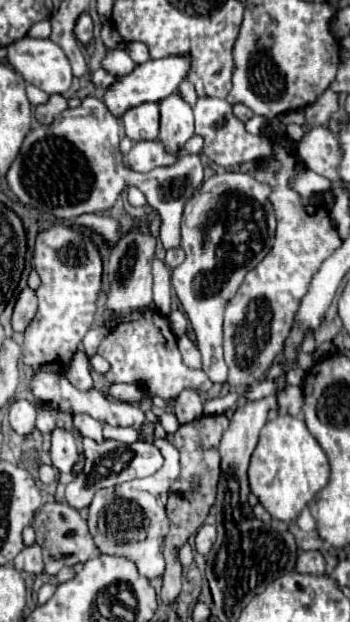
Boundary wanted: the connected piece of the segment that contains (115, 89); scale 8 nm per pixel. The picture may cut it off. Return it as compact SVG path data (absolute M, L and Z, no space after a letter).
M169 56L169 58L159 58L159 60L147 60L141 66L135 66L133 72L127 76L117 78L113 84L107 86L103 102L109 108L109 112L117 118L125 114L125 110L131 110L133 106L145 104L145 102L161 102L169 94L173 94L179 86L181 80L185 80L189 72L189 58L187 56Z

